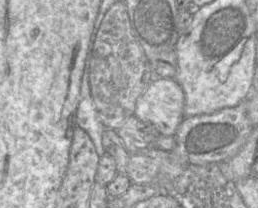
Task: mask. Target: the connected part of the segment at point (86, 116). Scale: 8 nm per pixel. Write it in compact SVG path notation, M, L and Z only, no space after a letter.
M87 65L81 79L80 98L75 113L75 124L89 135L99 157L103 156L105 154L105 149L102 143L102 136L105 126L99 119L99 115L91 95L89 69Z

